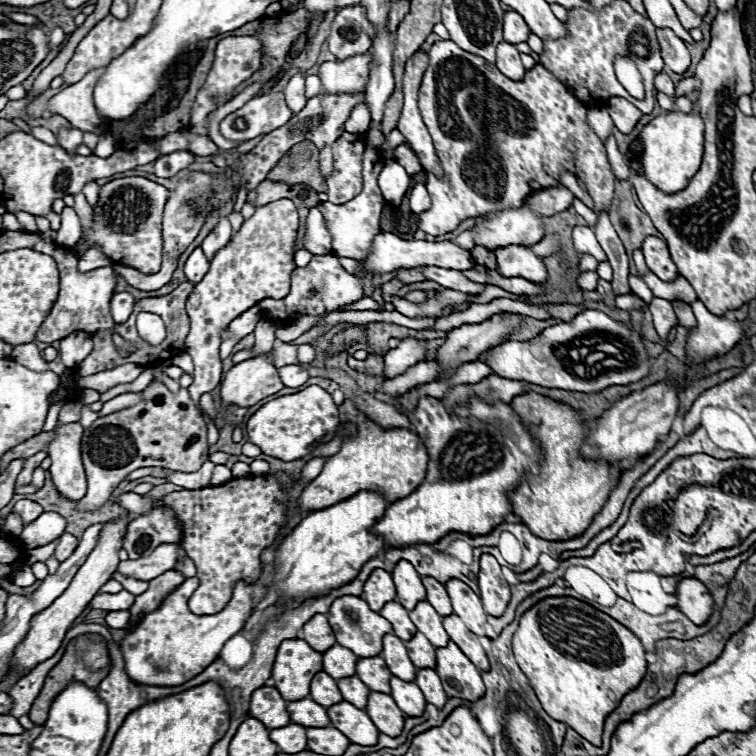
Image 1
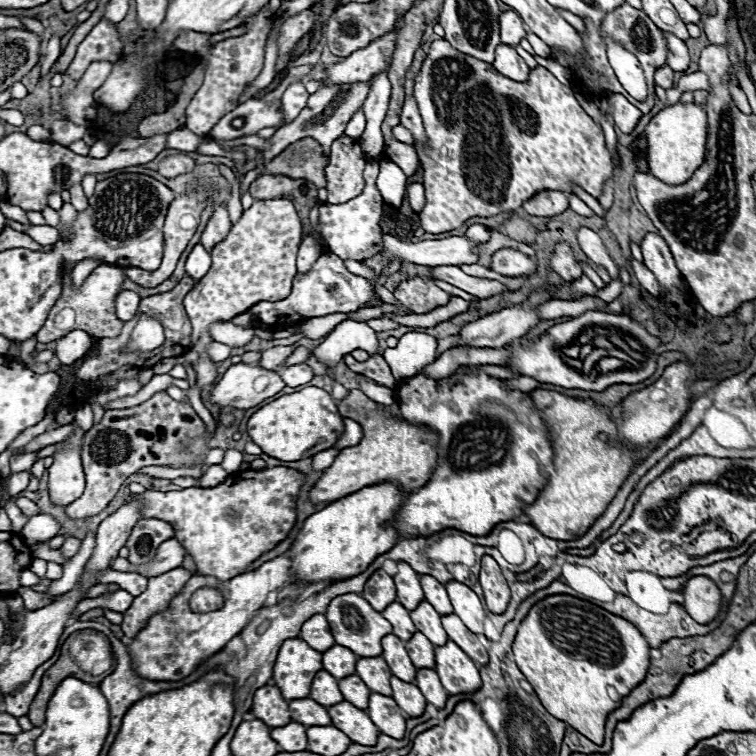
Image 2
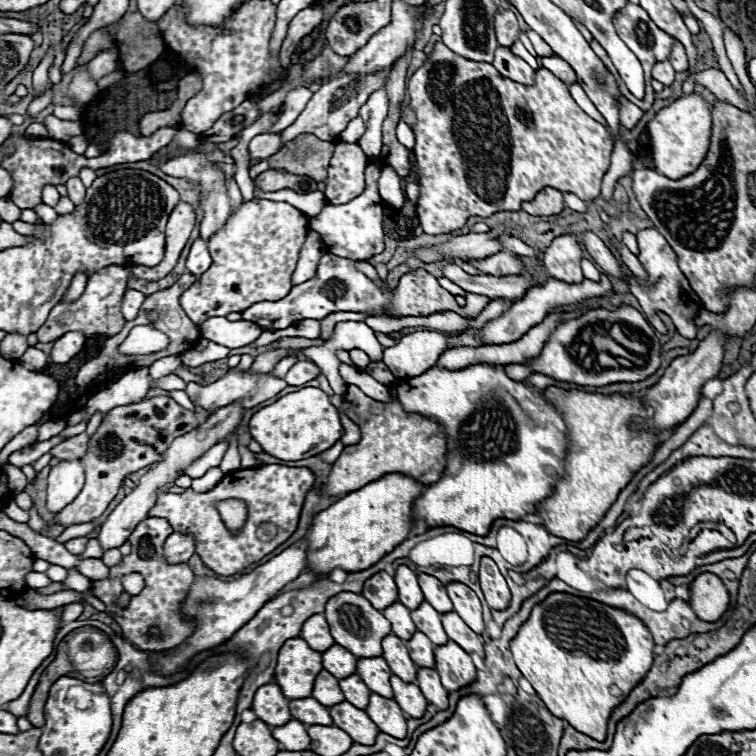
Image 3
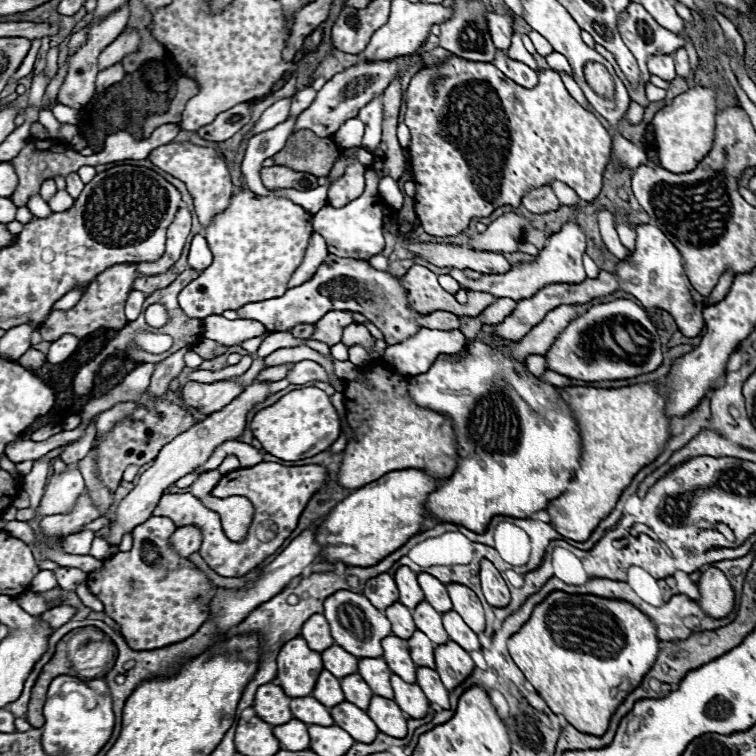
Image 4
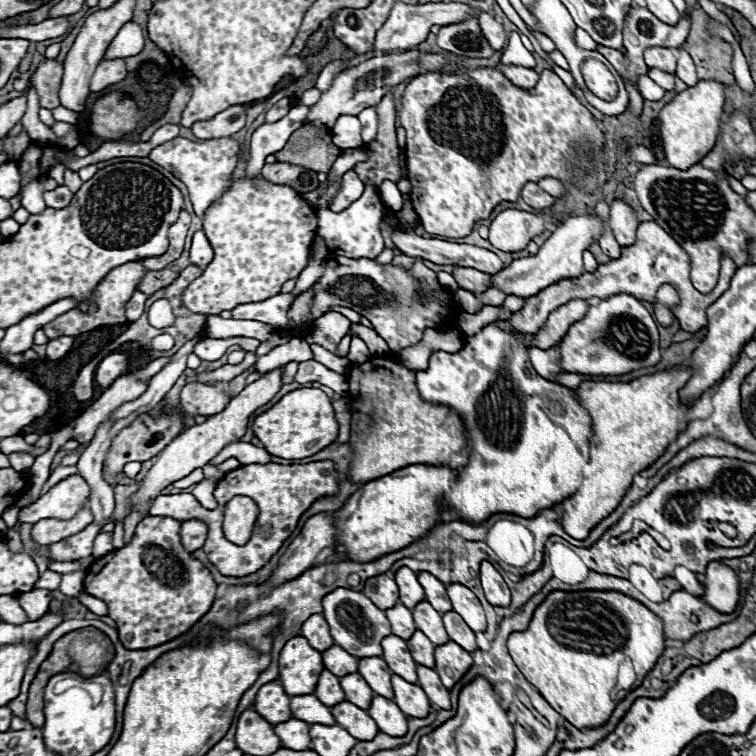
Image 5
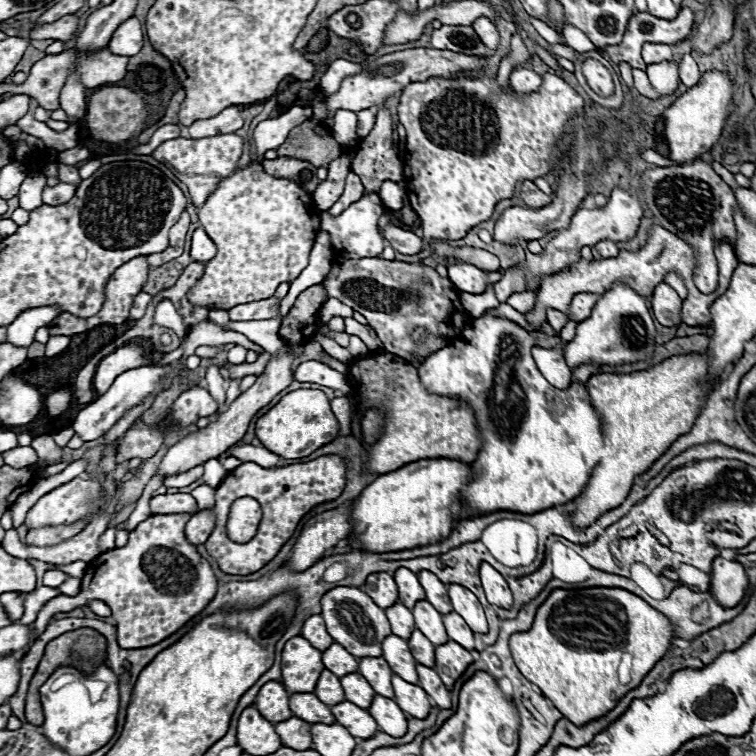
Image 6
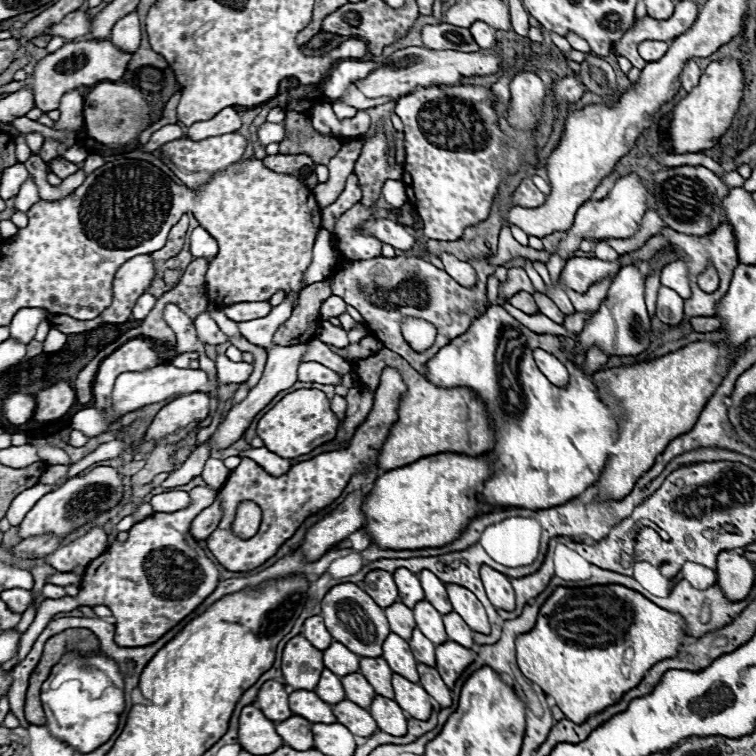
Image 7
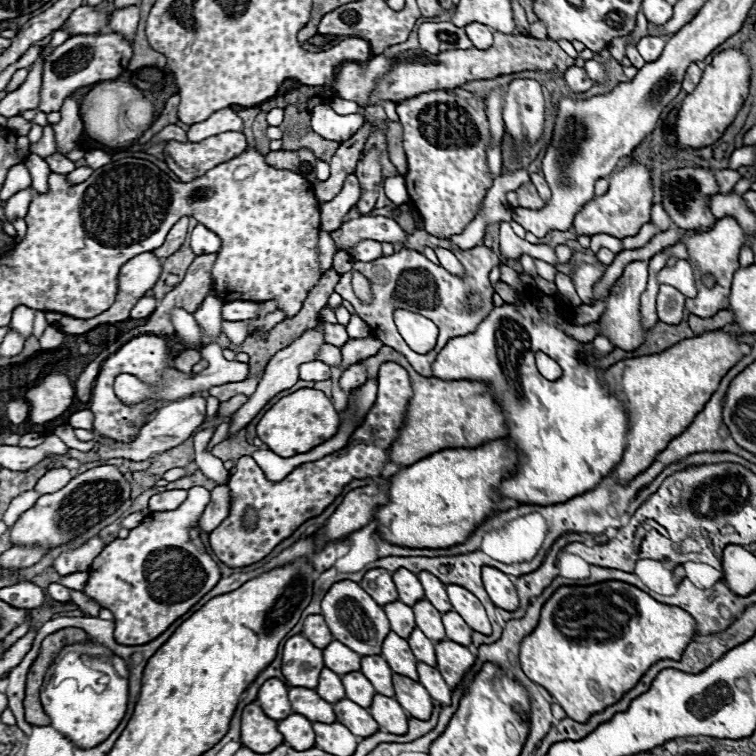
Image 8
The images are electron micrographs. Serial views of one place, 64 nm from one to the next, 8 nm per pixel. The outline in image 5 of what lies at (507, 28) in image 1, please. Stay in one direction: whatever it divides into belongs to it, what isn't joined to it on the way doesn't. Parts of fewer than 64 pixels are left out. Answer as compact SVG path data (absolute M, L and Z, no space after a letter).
M482 12L480 14L480 26L482 26L482 32L484 32L484 36L488 38L488 42L490 42L490 46L494 50L502 50L506 46L508 34L506 34L506 30L504 30L504 26L502 26L500 20L496 20L488 12Z

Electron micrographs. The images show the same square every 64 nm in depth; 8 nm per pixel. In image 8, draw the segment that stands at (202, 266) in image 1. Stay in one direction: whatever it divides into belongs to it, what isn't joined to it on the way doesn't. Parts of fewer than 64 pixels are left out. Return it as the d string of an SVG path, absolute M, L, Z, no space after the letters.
M198 224L190 234L190 246L196 256L216 254L220 250L220 238L214 232L210 232L206 226Z

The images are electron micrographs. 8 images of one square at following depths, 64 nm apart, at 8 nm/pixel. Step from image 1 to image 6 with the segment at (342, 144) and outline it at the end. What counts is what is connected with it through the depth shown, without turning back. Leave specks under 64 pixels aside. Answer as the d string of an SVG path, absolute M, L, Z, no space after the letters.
M350 172L348 178L346 178L346 188L344 188L342 196L338 198L338 202L336 202L328 212L330 212L332 216L336 216L338 212L344 212L350 204L354 204L354 200L360 200L362 194L364 194L364 186L362 186L360 178L358 178L354 172Z

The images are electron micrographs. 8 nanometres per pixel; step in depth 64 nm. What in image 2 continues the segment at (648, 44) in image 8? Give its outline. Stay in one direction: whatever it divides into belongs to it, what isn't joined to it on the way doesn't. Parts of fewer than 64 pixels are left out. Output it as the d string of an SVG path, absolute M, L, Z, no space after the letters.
M662 66L662 68L656 70L654 80L656 80L658 86L662 86L664 90L668 90L668 88L672 88L672 84L674 84L674 72L672 72L668 66Z

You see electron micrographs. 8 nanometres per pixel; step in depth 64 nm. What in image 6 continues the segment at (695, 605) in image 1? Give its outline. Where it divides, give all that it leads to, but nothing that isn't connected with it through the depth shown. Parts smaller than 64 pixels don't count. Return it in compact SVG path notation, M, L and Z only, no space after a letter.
M718 556L712 562L710 576L710 592L714 592L714 600L726 604L726 608L734 608L748 588L746 570L738 562Z

